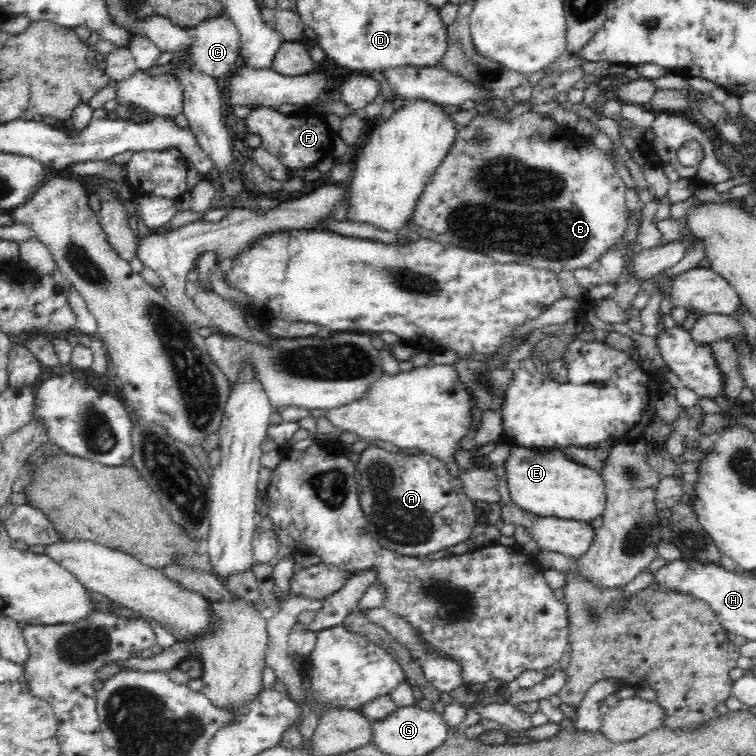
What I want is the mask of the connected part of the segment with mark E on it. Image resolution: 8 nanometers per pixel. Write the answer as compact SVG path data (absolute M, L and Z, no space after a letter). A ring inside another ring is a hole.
M520 447L511 450L505 462L512 504L538 517L592 522L604 514L605 483L598 471L565 457L561 449Z

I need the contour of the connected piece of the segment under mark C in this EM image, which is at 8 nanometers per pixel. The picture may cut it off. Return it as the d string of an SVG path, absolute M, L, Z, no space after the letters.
M222 10L222 12L222 15L210 18L193 28L192 34L195 40L190 50L190 58L187 58L190 67L194 67L194 69L198 69L198 71L216 80L223 76L229 76L241 61L238 29L225 10Z

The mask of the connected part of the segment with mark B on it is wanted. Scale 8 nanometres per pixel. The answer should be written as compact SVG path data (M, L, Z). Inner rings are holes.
M529 111L513 119L500 119L488 112L480 113L474 116L468 125L458 127L454 145L432 176L428 178L410 219L416 226L440 235L446 243L484 253L502 264L523 264L556 274L562 270L575 271L589 267L592 262L599 260L602 254L606 254L612 246L616 246L618 240L622 240L624 232L628 230L629 210L626 207L626 184L618 175L614 165L615 163L610 161L608 155L598 150L590 140L581 138L569 127L557 125L548 113Z

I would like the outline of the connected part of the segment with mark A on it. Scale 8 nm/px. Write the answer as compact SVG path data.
M370 445L360 453L355 464L355 477L360 491L359 502L366 514L366 531L380 546L393 553L426 558L429 554L464 542L482 528L475 518L480 512L476 510L475 502L464 493L460 479L450 475L447 466L429 454L405 455Z

